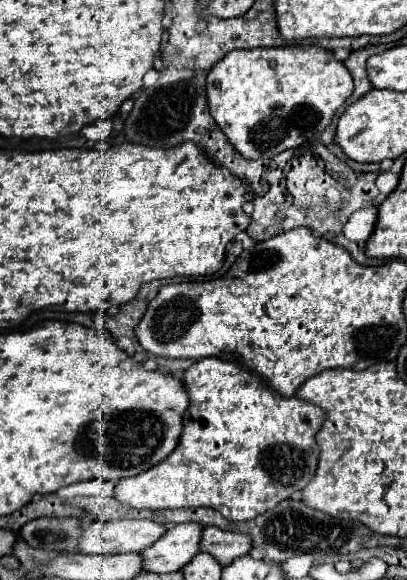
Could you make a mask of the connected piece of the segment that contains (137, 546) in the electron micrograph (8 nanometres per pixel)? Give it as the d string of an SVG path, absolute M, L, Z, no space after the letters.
M118 519L92 523L82 529L76 551L86 555L114 555L114 553L140 553L166 531L148 519Z

